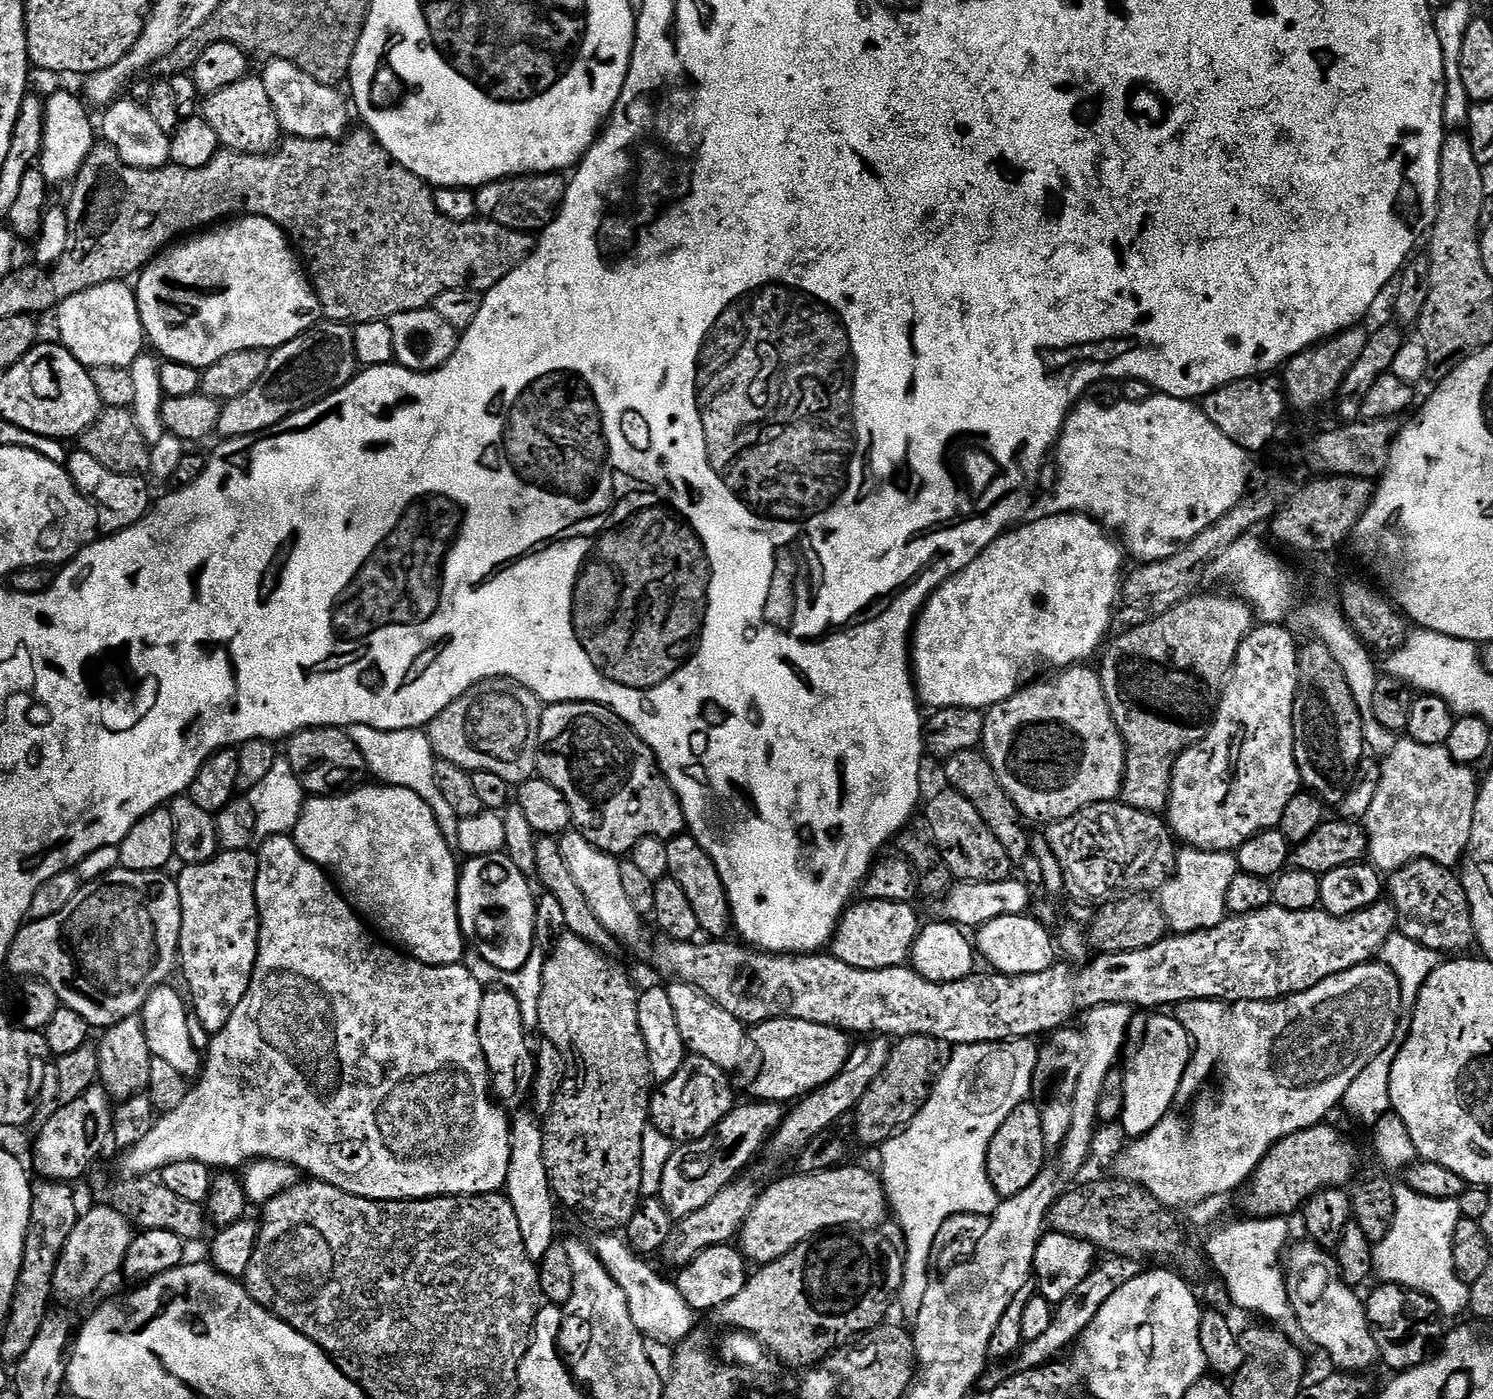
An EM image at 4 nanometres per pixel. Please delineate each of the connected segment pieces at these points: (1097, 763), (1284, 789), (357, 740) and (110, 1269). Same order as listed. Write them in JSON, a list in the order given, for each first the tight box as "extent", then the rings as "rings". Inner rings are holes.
[{"extent":[982,666,1126,826],"rings":[[[1069,666],[1045,684],[1021,687],[1013,696],[998,702],[984,712],[982,751],[988,757],[1002,790],[1010,794],[1016,809],[1025,821],[1037,820],[1041,826],[1065,820],[1092,804],[1115,801],[1124,785],[1126,754],[1124,740],[1110,714],[1106,690],[1099,671],[1092,666]]]},{"extent":[1166,624,1301,852],"rings":[[[1260,624],[1253,627],[1248,637],[1238,646],[1236,663],[1232,665],[1232,670],[1228,678],[1228,683],[1224,686],[1224,693],[1220,695],[1220,705],[1216,707],[1214,719],[1207,732],[1204,733],[1204,739],[1186,749],[1178,758],[1178,762],[1172,771],[1172,789],[1168,799],[1168,810],[1166,813],[1166,823],[1174,833],[1177,841],[1183,842],[1187,847],[1200,848],[1203,852],[1232,852],[1242,845],[1251,836],[1256,836],[1260,832],[1265,832],[1268,828],[1275,828],[1282,818],[1282,810],[1286,810],[1290,798],[1294,798],[1296,793],[1301,791],[1300,771],[1294,758],[1294,702],[1296,701],[1296,692],[1300,688],[1300,679],[1298,678],[1298,647],[1297,637],[1292,635],[1287,628],[1278,624]]]},{"extent":[347,724,461,846],"rings":[[[353,724],[347,729],[347,733],[354,746],[362,750],[362,758],[366,762],[369,773],[373,777],[376,775],[380,779],[377,781],[383,782],[387,787],[414,790],[414,794],[418,794],[418,798],[422,798],[422,802],[430,806],[445,842],[455,846],[458,842],[458,826],[461,819],[454,814],[454,810],[446,803],[445,796],[438,791],[438,786],[434,782],[434,766],[438,757],[432,748],[427,731],[419,728],[378,730],[374,726]]]},{"extent":[54,1206,134,1300],"rings":[[[93,1206],[88,1213],[77,1219],[74,1230],[70,1230],[70,1238],[66,1238],[66,1246],[58,1258],[58,1270],[54,1270],[55,1299],[84,1300],[92,1296],[112,1275],[119,1273],[124,1267],[126,1250],[130,1250],[130,1242],[134,1235],[134,1225],[119,1213],[107,1206]]]}]

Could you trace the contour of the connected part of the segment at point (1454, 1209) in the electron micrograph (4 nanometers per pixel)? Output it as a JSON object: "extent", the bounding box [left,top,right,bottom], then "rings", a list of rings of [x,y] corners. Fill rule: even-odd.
{"extent":[1372,1186,1470,1317],"rings":[[[1407,1186],[1396,1188],[1396,1213],[1390,1234],[1372,1249],[1372,1267],[1386,1284],[1413,1288],[1426,1294],[1445,1317],[1467,1313],[1470,1286],[1452,1269],[1454,1226],[1462,1219],[1455,1200],[1426,1198]]]}

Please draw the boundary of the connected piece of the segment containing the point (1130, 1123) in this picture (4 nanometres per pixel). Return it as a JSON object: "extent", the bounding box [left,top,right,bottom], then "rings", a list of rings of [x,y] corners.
{"extent":[1119,1014,1192,1138],"rings":[[[1152,1014],[1148,1020],[1148,1025],[1144,1028],[1144,1037],[1140,1040],[1140,1049],[1132,1056],[1128,1068],[1123,1069],[1125,1078],[1125,1106],[1121,1112],[1119,1123],[1123,1125],[1125,1137],[1135,1138],[1144,1136],[1162,1118],[1173,1111],[1172,1103],[1177,1103],[1180,1094],[1180,1083],[1186,1074],[1186,1066],[1192,1057],[1192,1043],[1190,1038],[1182,1030],[1182,1026],[1176,1021],[1175,1015],[1172,1014]]]}

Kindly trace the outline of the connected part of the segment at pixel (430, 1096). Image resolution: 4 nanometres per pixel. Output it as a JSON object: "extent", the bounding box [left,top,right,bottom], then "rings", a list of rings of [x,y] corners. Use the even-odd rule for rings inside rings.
{"extent":[120,835,512,1200],"rings":[[[291,835],[270,837],[259,845],[258,855],[260,857],[260,865],[258,866],[258,878],[256,879],[256,905],[260,911],[260,941],[258,942],[258,958],[252,971],[250,986],[246,990],[246,998],[242,998],[242,1002],[238,1002],[238,1006],[234,1009],[234,1014],[230,1014],[230,1022],[226,1022],[226,1026],[222,1026],[222,1030],[211,1037],[206,1053],[206,1063],[202,1068],[202,1075],[195,1081],[194,1086],[189,1087],[182,1106],[178,1106],[178,1110],[173,1112],[163,1113],[150,1130],[150,1134],[146,1134],[146,1138],[142,1138],[142,1142],[138,1142],[133,1148],[127,1149],[121,1155],[124,1156],[120,1160],[120,1168],[124,1171],[122,1172],[123,1175],[128,1178],[151,1177],[166,1166],[184,1164],[187,1160],[196,1160],[199,1164],[207,1164],[213,1170],[236,1170],[236,1167],[239,1169],[253,1160],[277,1160],[283,1164],[292,1164],[301,1173],[309,1172],[307,1175],[313,1180],[323,1180],[325,1184],[338,1186],[338,1190],[346,1190],[350,1194],[361,1196],[367,1200],[429,1200],[431,1196],[491,1196],[499,1193],[508,1183],[512,1129],[510,1127],[509,1113],[497,1103],[490,1091],[488,1063],[482,1054],[482,1042],[478,1042],[478,1010],[482,1006],[482,998],[486,988],[476,982],[473,975],[461,963],[423,964],[409,958],[403,951],[397,950],[395,947],[377,939],[370,931],[369,925],[358,915],[356,909],[340,895],[337,885],[333,883],[328,873],[317,864],[311,864],[305,858],[302,850]]]}

